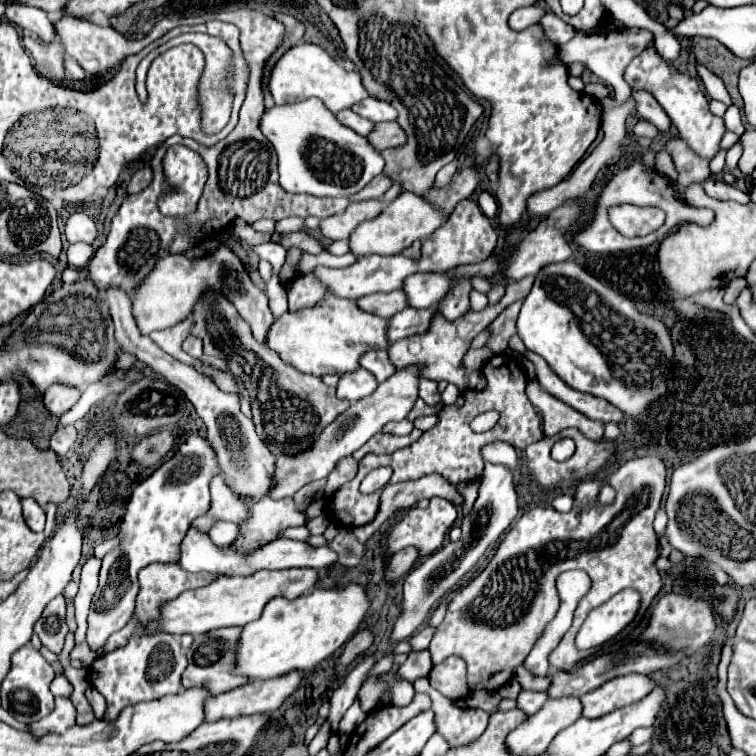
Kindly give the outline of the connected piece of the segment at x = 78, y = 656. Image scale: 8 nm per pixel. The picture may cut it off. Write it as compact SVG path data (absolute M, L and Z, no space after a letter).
M86 642L76 645L70 653L70 659L82 661L84 668L86 669L90 669L92 663L96 660L97 657L97 654L89 648Z

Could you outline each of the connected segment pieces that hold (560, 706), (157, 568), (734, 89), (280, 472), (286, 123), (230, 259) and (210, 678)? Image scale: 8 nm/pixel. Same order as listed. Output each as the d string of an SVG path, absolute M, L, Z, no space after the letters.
M580 697L548 699L538 713L530 715L508 735L506 745L516 755L544 753L554 735L570 727L578 717L582 717Z
M152 563L144 567L138 573L140 591L136 597L136 609L134 617L138 619L138 625L134 629L134 635L156 635L158 631L142 631L154 615L162 609L162 603L168 603L170 599L176 599L182 591L204 587L206 583L212 583L220 575L206 575L206 573L186 573L176 563Z
M692 37L692 49L696 55L696 61L710 69L714 75L718 75L736 107L742 107L742 97L738 93L738 73L746 65L746 61L738 59L732 55L722 43L716 39L706 39L706 37Z
M406 367L406 371L396 371L390 379L378 385L378 389L360 401L354 401L342 415L336 417L334 423L330 423L316 439L314 447L310 451L304 451L296 457L278 457L276 461L276 477L278 485L272 489L274 499L292 497L296 491L300 491L306 483L324 479L330 475L330 471L336 467L336 463L342 457L352 455L358 447L362 447L374 433L378 433L388 421L402 421L408 411L414 407L414 401L418 399L418 383L422 367Z
M314 97L294 105L276 105L274 109L266 109L260 129L278 153L280 185L288 193L350 197L362 191L362 187L366 187L384 169L384 159L374 147L370 147L370 141L350 127L344 127L336 115L326 111L326 105Z
M230 231L220 233L216 237L218 247L214 249L214 253L208 253L204 257L190 259L186 255L168 255L158 259L154 271L144 279L144 283L132 295L134 315L142 335L148 335L156 329L166 329L184 319L190 319L198 297L202 297L206 291L218 291L226 295L230 303L236 305L242 319L250 325L254 339L266 345L266 331L270 331L270 323L274 323L274 317L268 309L268 297L250 281L250 275L244 263L228 247L228 237L230 237Z
M228 627L228 629L214 629L204 635L194 637L192 647L188 649L188 667L182 675L182 687L204 685L212 695L236 689L246 685L250 679L246 675L234 675L234 659L238 651L238 635L242 635L242 627Z

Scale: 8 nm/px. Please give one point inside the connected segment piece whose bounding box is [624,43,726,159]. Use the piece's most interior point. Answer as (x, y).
(678, 92)

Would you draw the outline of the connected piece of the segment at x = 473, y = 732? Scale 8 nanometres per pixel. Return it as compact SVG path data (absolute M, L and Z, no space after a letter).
M428 689L432 697L432 709L436 713L436 731L452 745L466 745L478 739L484 731L484 721L490 715L482 709L460 709L442 697L436 689Z

